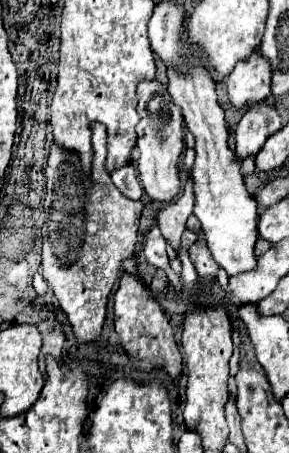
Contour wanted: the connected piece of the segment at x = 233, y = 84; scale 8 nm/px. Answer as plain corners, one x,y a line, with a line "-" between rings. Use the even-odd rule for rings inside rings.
252,53
248,61
240,61
236,69
226,77
228,101
234,109
248,109
254,103
262,103
270,97
270,65

